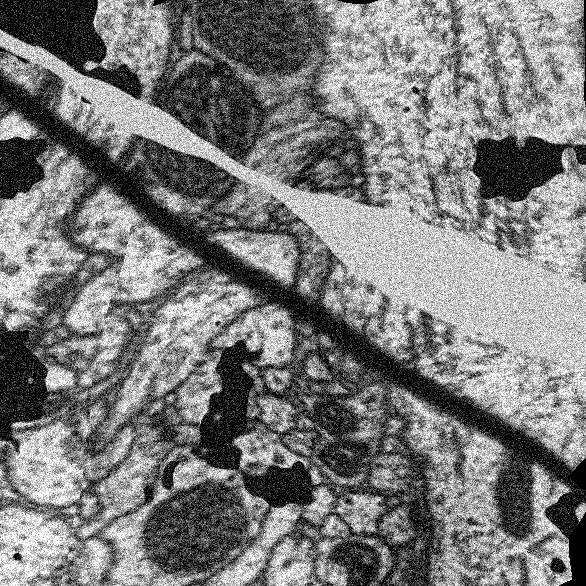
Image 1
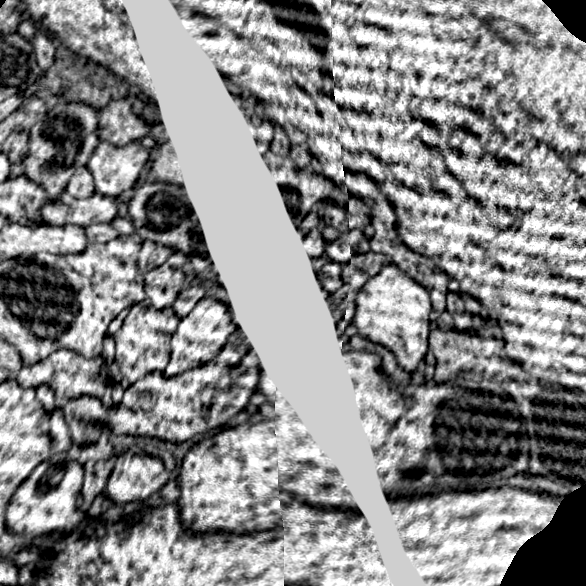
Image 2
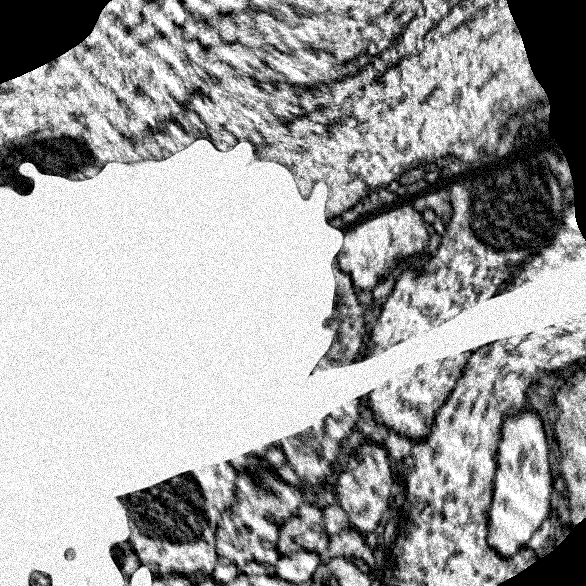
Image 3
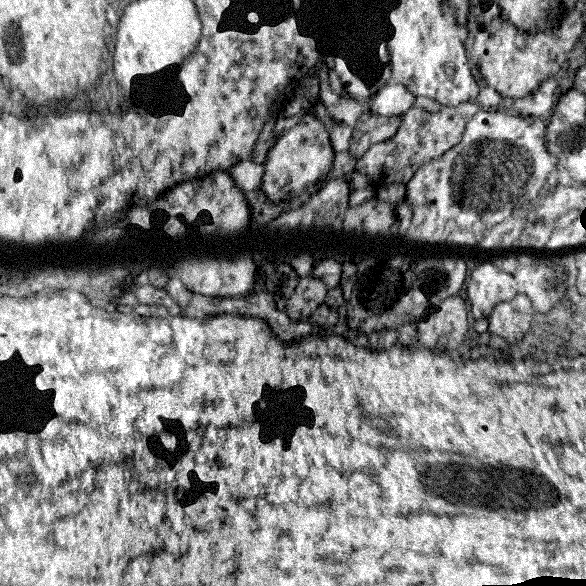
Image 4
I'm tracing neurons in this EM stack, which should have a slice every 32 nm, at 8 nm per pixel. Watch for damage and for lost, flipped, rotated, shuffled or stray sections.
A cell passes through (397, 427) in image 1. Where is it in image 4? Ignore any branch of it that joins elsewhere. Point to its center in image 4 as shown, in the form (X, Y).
(377, 341)

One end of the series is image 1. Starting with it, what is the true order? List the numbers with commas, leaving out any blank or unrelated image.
1, 2, 3, 4

